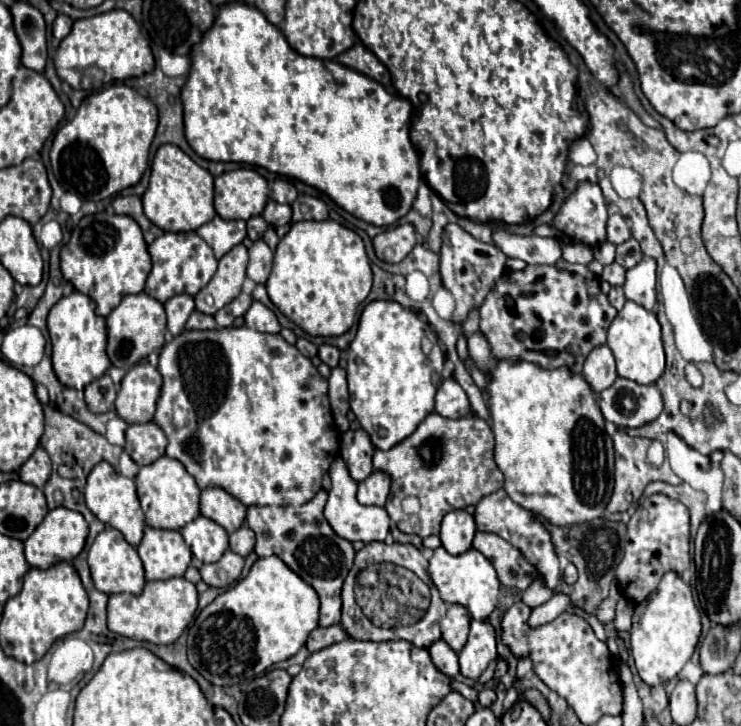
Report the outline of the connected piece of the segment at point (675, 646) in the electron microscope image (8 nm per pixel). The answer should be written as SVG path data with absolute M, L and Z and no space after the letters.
M669 571L663 575L655 593L651 593L643 603L635 607L633 629L631 629L631 655L639 677L647 685L663 685L675 679L683 665L691 659L701 635L701 617L693 603L691 587L683 579Z

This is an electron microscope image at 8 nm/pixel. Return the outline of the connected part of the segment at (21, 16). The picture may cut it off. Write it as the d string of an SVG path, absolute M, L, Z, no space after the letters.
M15 1L11 5L17 39L23 47L21 63L33 71L43 71L47 61L47 33L43 13L29 1Z

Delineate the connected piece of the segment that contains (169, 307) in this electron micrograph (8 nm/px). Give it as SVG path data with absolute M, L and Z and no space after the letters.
M183 293L183 295L175 295L171 297L169 301L163 303L165 305L165 311L167 311L167 329L177 335L183 331L185 327L185 321L189 319L189 315L193 313L195 309L195 303L193 303L193 297Z

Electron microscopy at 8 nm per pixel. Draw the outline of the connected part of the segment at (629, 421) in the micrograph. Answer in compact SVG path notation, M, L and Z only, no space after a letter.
M617 377L611 387L599 393L603 417L617 427L641 427L651 423L663 411L663 399L657 385L639 385Z

